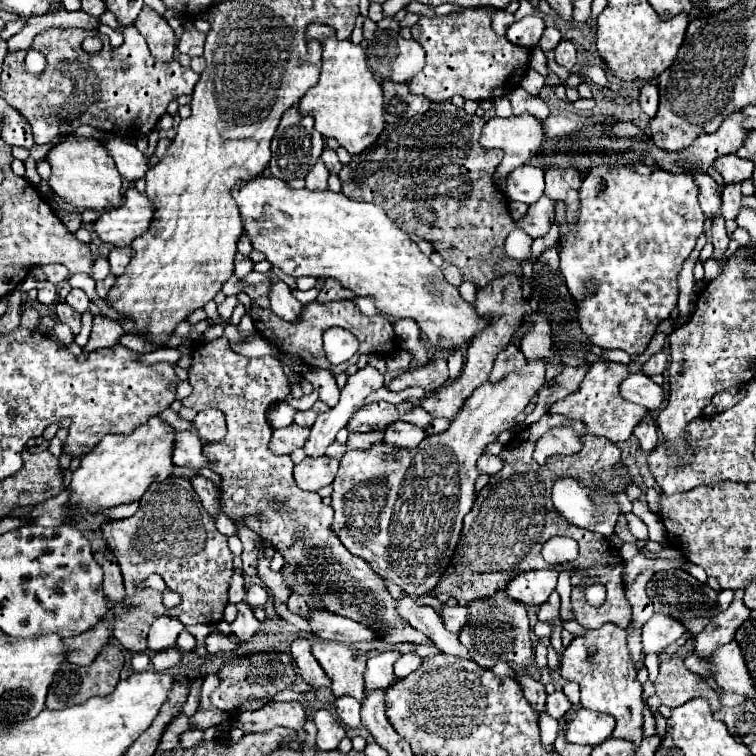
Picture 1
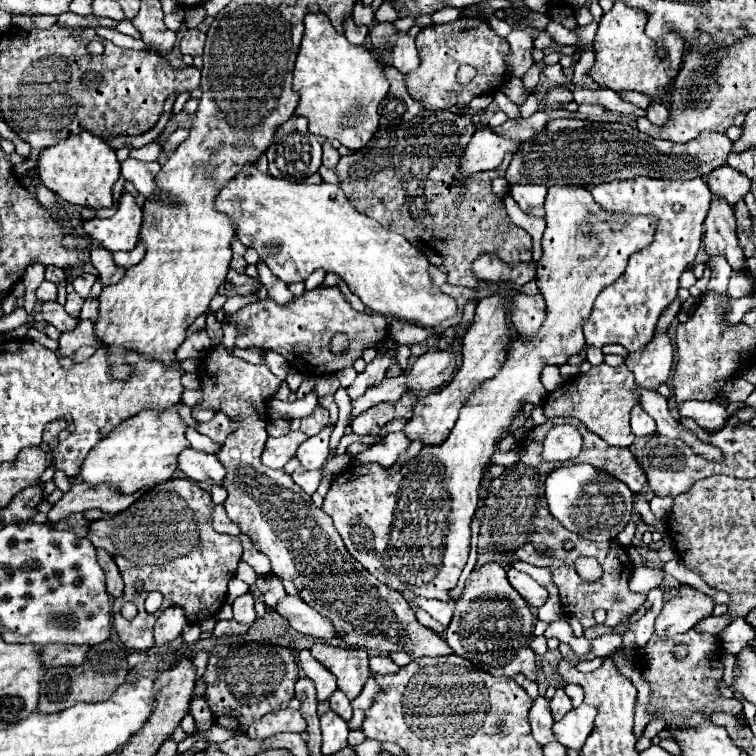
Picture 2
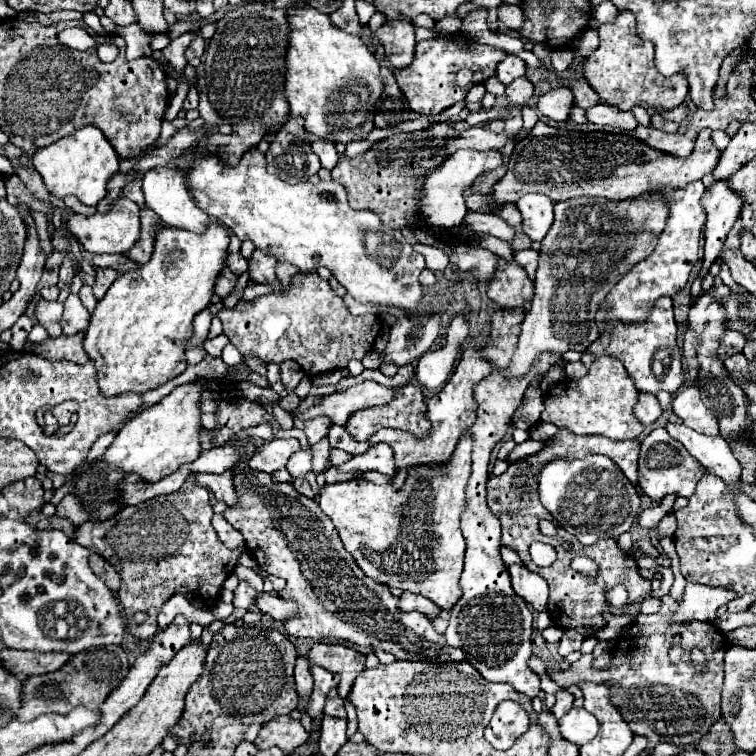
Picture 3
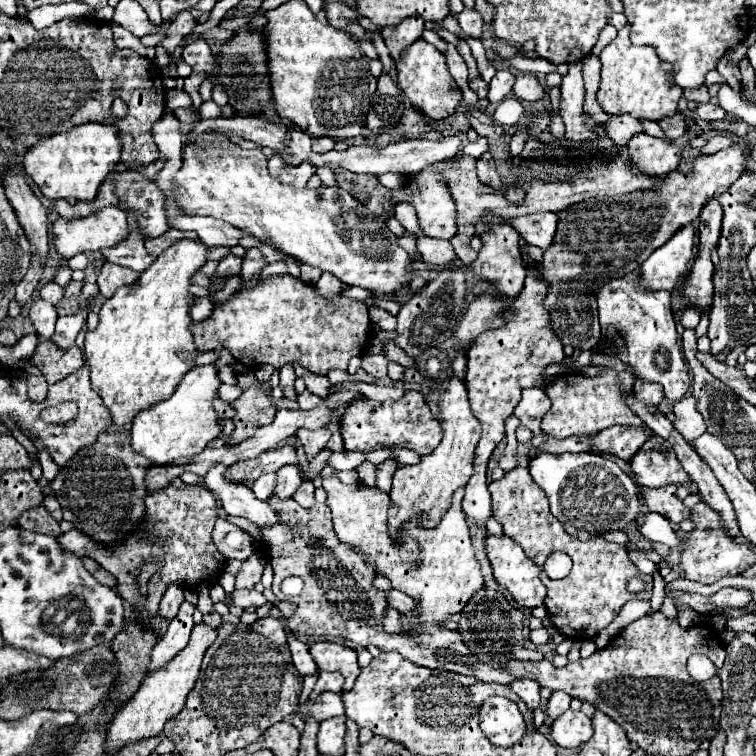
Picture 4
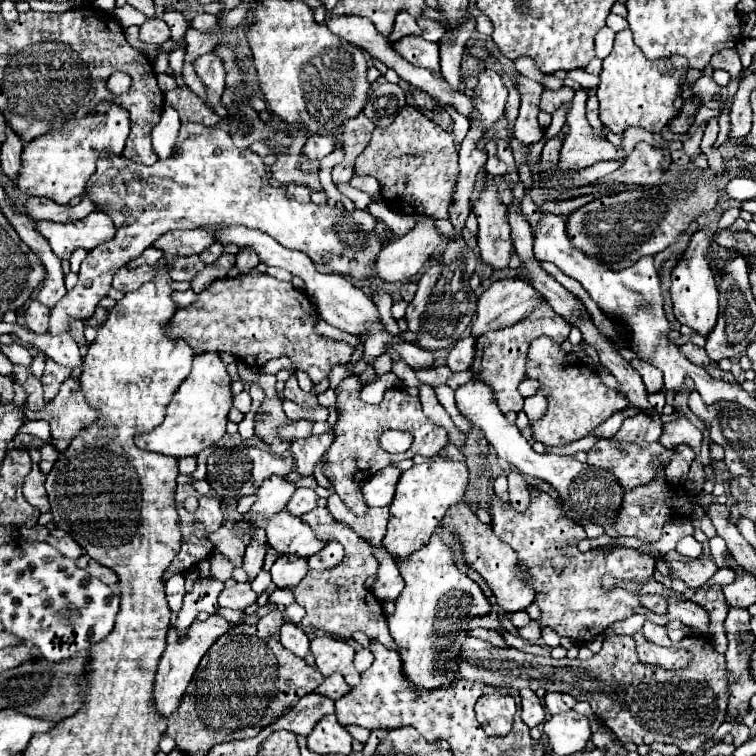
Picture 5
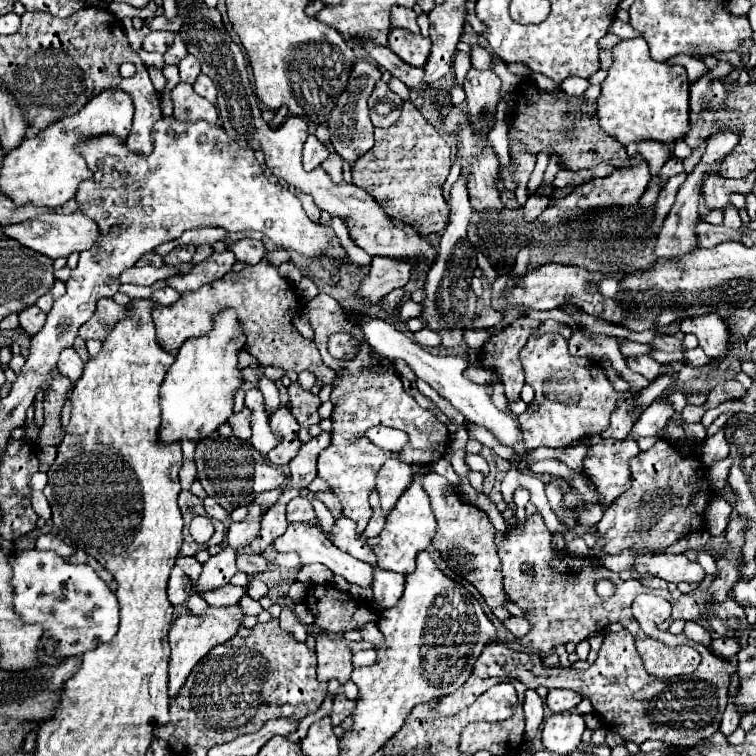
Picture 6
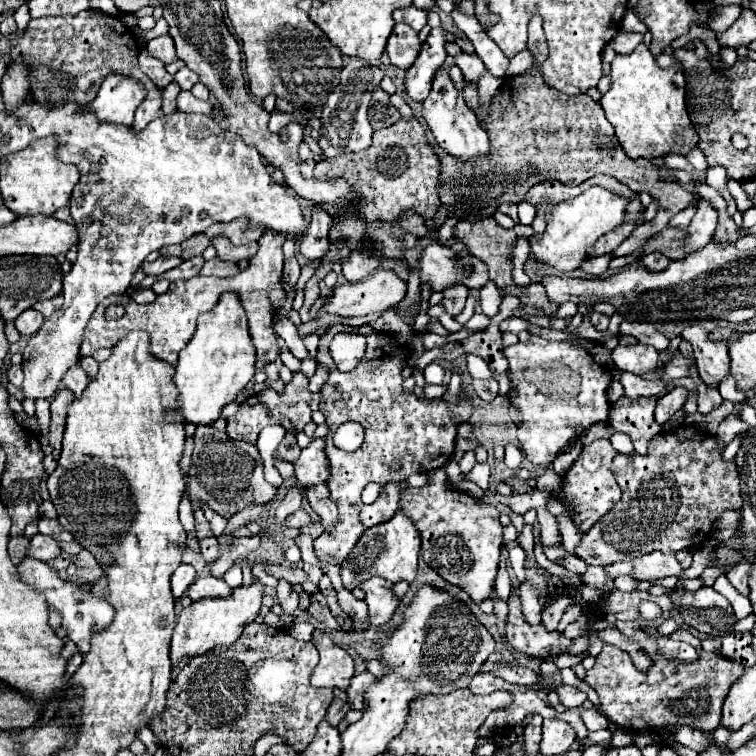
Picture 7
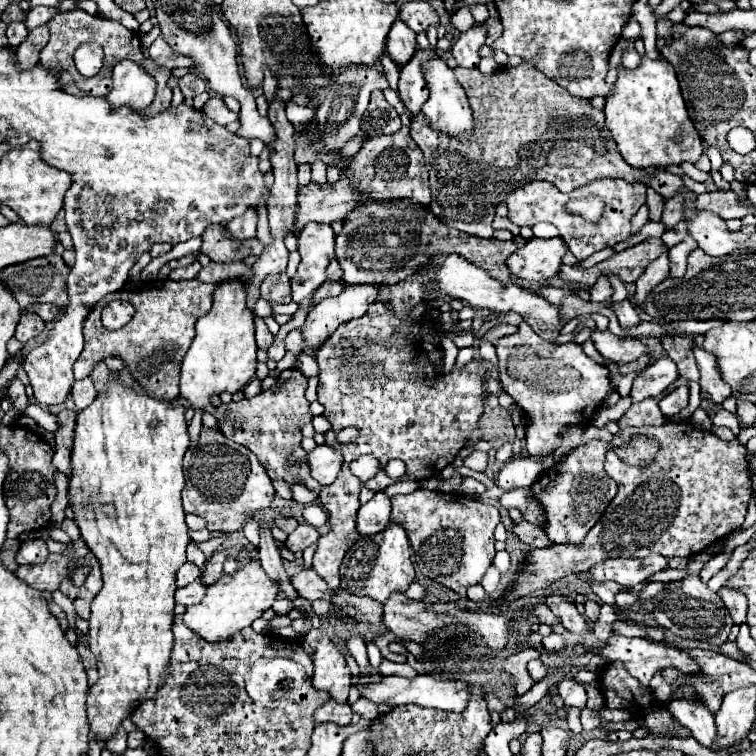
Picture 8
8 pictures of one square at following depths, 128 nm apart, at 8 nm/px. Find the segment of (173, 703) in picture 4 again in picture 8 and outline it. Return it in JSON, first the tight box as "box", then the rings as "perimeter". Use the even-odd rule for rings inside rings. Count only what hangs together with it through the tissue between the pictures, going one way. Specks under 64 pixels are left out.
{"box":[182,560,280,640],"perimeter":[[[250,560],[244,568],[234,574],[222,574],[220,580],[210,584],[202,602],[198,606],[188,606],[182,618],[190,624],[190,630],[204,640],[228,640],[234,632],[248,628],[256,618],[260,618],[262,612],[274,604],[278,594],[280,584],[264,572],[258,560]]]}

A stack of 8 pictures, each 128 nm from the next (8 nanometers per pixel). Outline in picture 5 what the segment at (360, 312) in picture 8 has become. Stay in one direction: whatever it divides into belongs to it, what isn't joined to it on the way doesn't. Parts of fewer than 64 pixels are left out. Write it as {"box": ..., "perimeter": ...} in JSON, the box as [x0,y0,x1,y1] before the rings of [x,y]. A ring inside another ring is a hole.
{"box":[376,216,444,282],"perimeter":[[[416,216],[418,226],[402,238],[382,246],[376,260],[376,272],[382,282],[408,282],[428,262],[430,254],[444,242],[434,228],[434,218]]]}

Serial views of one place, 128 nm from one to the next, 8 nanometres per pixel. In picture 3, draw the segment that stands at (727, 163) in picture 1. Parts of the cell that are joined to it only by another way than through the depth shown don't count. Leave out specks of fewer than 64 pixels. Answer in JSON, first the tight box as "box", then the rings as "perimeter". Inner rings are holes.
{"box":[700,180,742,278],"perimeter":[[[720,180],[714,182],[710,188],[706,188],[706,192],[702,194],[702,208],[706,208],[706,224],[704,224],[706,242],[704,242],[700,278],[704,278],[710,266],[718,260],[726,234],[740,214],[742,198],[730,190],[726,180]]]}

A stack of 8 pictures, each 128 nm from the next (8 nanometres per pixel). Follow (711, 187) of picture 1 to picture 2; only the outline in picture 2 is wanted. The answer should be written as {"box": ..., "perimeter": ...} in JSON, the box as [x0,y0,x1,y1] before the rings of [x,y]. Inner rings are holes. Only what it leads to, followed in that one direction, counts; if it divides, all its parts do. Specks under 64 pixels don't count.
{"box":[704,198,746,272],"perimeter":[[[712,198],[712,206],[704,222],[704,248],[708,256],[726,256],[734,272],[746,270],[746,256],[736,236],[734,212],[720,198]]]}

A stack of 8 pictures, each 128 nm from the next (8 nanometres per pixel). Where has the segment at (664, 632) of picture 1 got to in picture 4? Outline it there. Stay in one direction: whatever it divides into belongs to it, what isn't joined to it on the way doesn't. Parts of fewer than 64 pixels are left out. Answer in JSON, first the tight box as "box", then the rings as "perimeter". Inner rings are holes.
{"box":[710,588,752,608],"perimeter":[[[722,588],[710,596],[710,602],[720,608],[724,608],[724,606],[742,608],[752,602],[752,592],[744,590],[744,588]]]}

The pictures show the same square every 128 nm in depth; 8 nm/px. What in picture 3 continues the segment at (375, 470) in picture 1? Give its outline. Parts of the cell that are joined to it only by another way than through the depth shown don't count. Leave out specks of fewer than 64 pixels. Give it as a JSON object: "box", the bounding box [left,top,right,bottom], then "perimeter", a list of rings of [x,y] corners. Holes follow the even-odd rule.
{"box":[318,198,666,610],"perimeter":[[[572,198],[554,204],[554,224],[540,242],[534,300],[524,318],[508,376],[524,376],[542,352],[584,352],[598,340],[594,316],[600,300],[638,260],[650,256],[666,226],[666,216],[662,200]],[[570,336],[576,336],[576,344]],[[466,432],[446,464],[412,468],[402,490],[376,486],[364,478],[322,488],[318,496],[322,512],[334,522],[344,548],[368,578],[422,594],[442,610],[450,610],[458,602],[462,596],[458,580],[466,552],[460,514],[466,506],[470,452],[472,438]]]}

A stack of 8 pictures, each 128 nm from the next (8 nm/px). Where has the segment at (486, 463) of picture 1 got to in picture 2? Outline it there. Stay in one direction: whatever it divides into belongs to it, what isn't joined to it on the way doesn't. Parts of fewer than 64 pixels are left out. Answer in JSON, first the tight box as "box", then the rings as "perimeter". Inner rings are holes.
{"box":[492,446,520,466],"perimeter":[[[516,446],[514,450],[510,450],[510,452],[494,452],[494,456],[492,456],[492,462],[494,464],[502,464],[502,466],[512,466],[514,462],[518,462],[518,458],[520,458],[520,446]]]}

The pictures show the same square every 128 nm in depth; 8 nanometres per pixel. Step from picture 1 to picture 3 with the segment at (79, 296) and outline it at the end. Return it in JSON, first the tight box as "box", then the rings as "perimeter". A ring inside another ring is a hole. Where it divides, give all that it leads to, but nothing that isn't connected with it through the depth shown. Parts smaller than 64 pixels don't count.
{"box":[62,294,90,336],"perimeter":[[[70,294],[64,302],[64,314],[62,314],[62,334],[74,336],[78,332],[84,332],[88,328],[90,314],[82,306],[78,294]]]}

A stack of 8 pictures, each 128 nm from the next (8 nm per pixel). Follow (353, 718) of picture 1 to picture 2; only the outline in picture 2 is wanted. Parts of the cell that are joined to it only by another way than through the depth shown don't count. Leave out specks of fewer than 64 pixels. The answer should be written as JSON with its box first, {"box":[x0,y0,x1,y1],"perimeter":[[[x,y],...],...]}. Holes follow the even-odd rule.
{"box":[330,690,352,720],"perimeter":[[[336,690],[330,698],[330,710],[334,710],[338,716],[342,716],[344,720],[350,720],[352,718],[352,706],[350,706],[350,700],[346,698],[346,694],[342,690]]]}

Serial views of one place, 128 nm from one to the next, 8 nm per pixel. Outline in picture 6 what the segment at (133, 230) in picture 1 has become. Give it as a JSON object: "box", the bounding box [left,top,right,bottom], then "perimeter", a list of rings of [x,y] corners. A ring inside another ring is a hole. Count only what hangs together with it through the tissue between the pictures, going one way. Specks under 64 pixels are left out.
{"box":[2,212,98,258],"perimeter":[[[50,212],[50,214],[38,214],[26,222],[20,222],[20,224],[12,224],[12,226],[2,226],[2,232],[14,240],[18,240],[20,244],[24,244],[26,248],[34,250],[34,252],[40,252],[48,258],[68,258],[72,252],[82,252],[82,250],[88,250],[92,248],[96,242],[98,242],[98,226],[88,218],[84,216],[82,212],[76,212],[76,214],[70,214],[70,216],[60,216],[56,212]]]}

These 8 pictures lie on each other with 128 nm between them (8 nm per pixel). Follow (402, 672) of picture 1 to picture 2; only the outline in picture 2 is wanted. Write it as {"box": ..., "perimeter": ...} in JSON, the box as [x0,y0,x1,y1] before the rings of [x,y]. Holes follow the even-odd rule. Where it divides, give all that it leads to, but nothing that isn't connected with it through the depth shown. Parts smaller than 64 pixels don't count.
{"box":[370,656,400,674],"perimeter":[[[372,656],[370,658],[370,670],[378,672],[378,674],[394,674],[400,668],[388,656]]]}

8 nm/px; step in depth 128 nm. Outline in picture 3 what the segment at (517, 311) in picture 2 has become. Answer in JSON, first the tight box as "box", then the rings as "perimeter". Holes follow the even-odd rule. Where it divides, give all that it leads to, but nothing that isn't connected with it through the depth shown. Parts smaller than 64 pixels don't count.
{"box":[488,258,534,308],"perimeter":[[[498,258],[496,272],[488,284],[488,298],[502,308],[516,308],[530,302],[534,296],[534,284],[526,270],[518,262],[506,262]]]}

